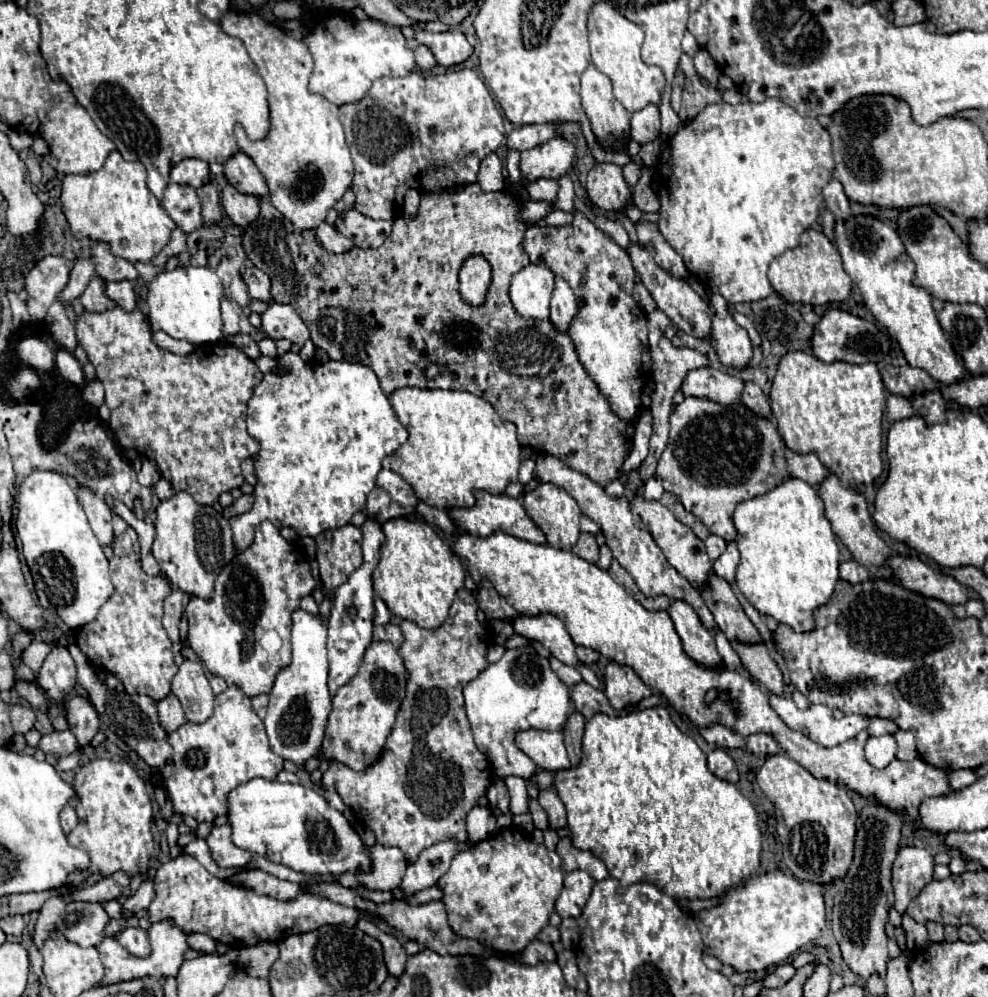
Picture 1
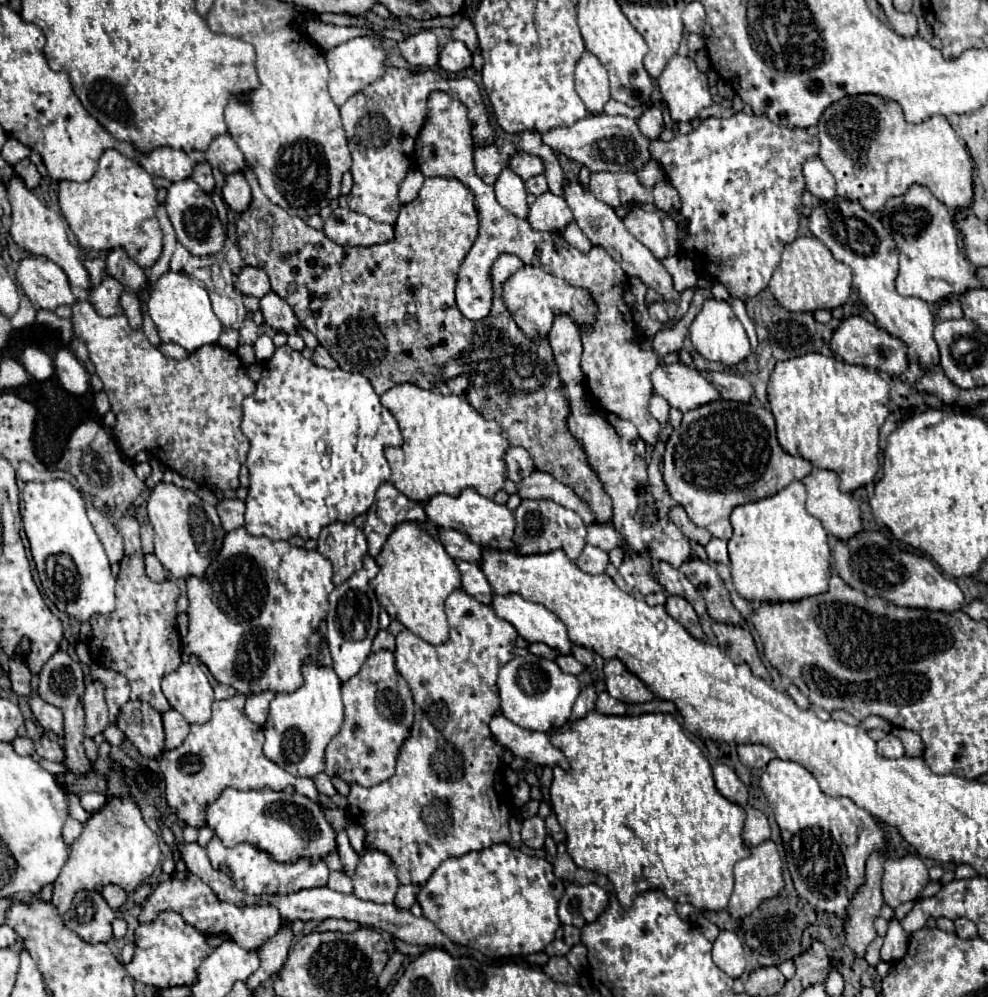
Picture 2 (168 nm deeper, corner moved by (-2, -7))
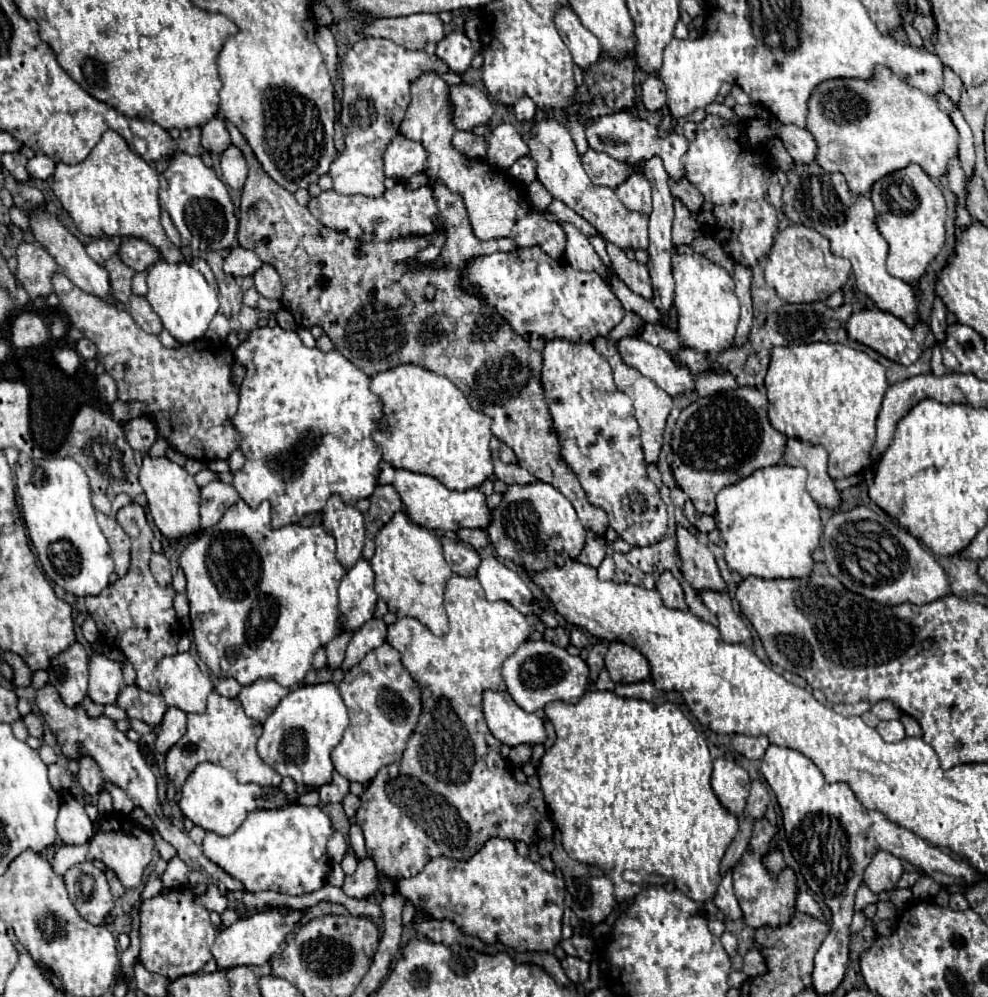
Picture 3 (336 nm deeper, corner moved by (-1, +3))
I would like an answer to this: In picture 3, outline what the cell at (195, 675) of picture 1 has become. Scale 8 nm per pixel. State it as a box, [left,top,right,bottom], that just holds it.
[155,653,213,713]

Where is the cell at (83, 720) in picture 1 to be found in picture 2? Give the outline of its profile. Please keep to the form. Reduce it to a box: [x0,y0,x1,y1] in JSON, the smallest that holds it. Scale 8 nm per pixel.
[82,683,108,737]

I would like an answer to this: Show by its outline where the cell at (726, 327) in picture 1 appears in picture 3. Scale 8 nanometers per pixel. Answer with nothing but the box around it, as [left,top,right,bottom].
[671,245,739,353]

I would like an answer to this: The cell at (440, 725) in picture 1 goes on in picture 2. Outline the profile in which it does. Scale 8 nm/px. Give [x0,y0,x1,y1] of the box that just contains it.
[346,589,516,885]

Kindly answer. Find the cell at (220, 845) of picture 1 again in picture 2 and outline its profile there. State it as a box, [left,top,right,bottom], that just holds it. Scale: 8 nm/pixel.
[206,837,328,895]

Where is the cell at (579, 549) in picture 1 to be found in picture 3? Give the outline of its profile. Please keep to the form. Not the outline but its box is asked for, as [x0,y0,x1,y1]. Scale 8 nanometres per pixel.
[577,537,607,567]

